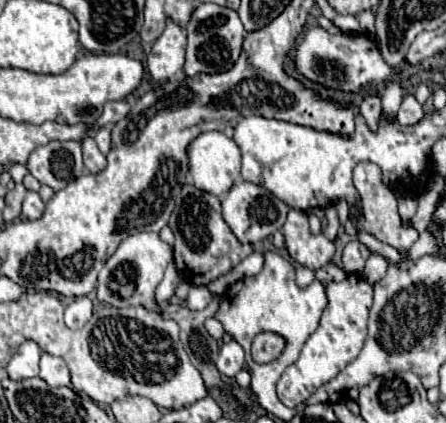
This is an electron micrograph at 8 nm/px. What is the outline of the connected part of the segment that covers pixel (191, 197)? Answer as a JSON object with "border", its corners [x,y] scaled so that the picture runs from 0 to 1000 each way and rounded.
{"border":[[[426,435],[408,440],[377,534],[395,558],[390,572],[395,634],[404,652],[435,676],[462,676],[466,667],[507,648],[529,619],[547,610],[543,577],[529,567],[529,558],[520,553],[520,544],[511,539],[493,506],[493,473],[466,454],[444,449],[439,440]]]}

